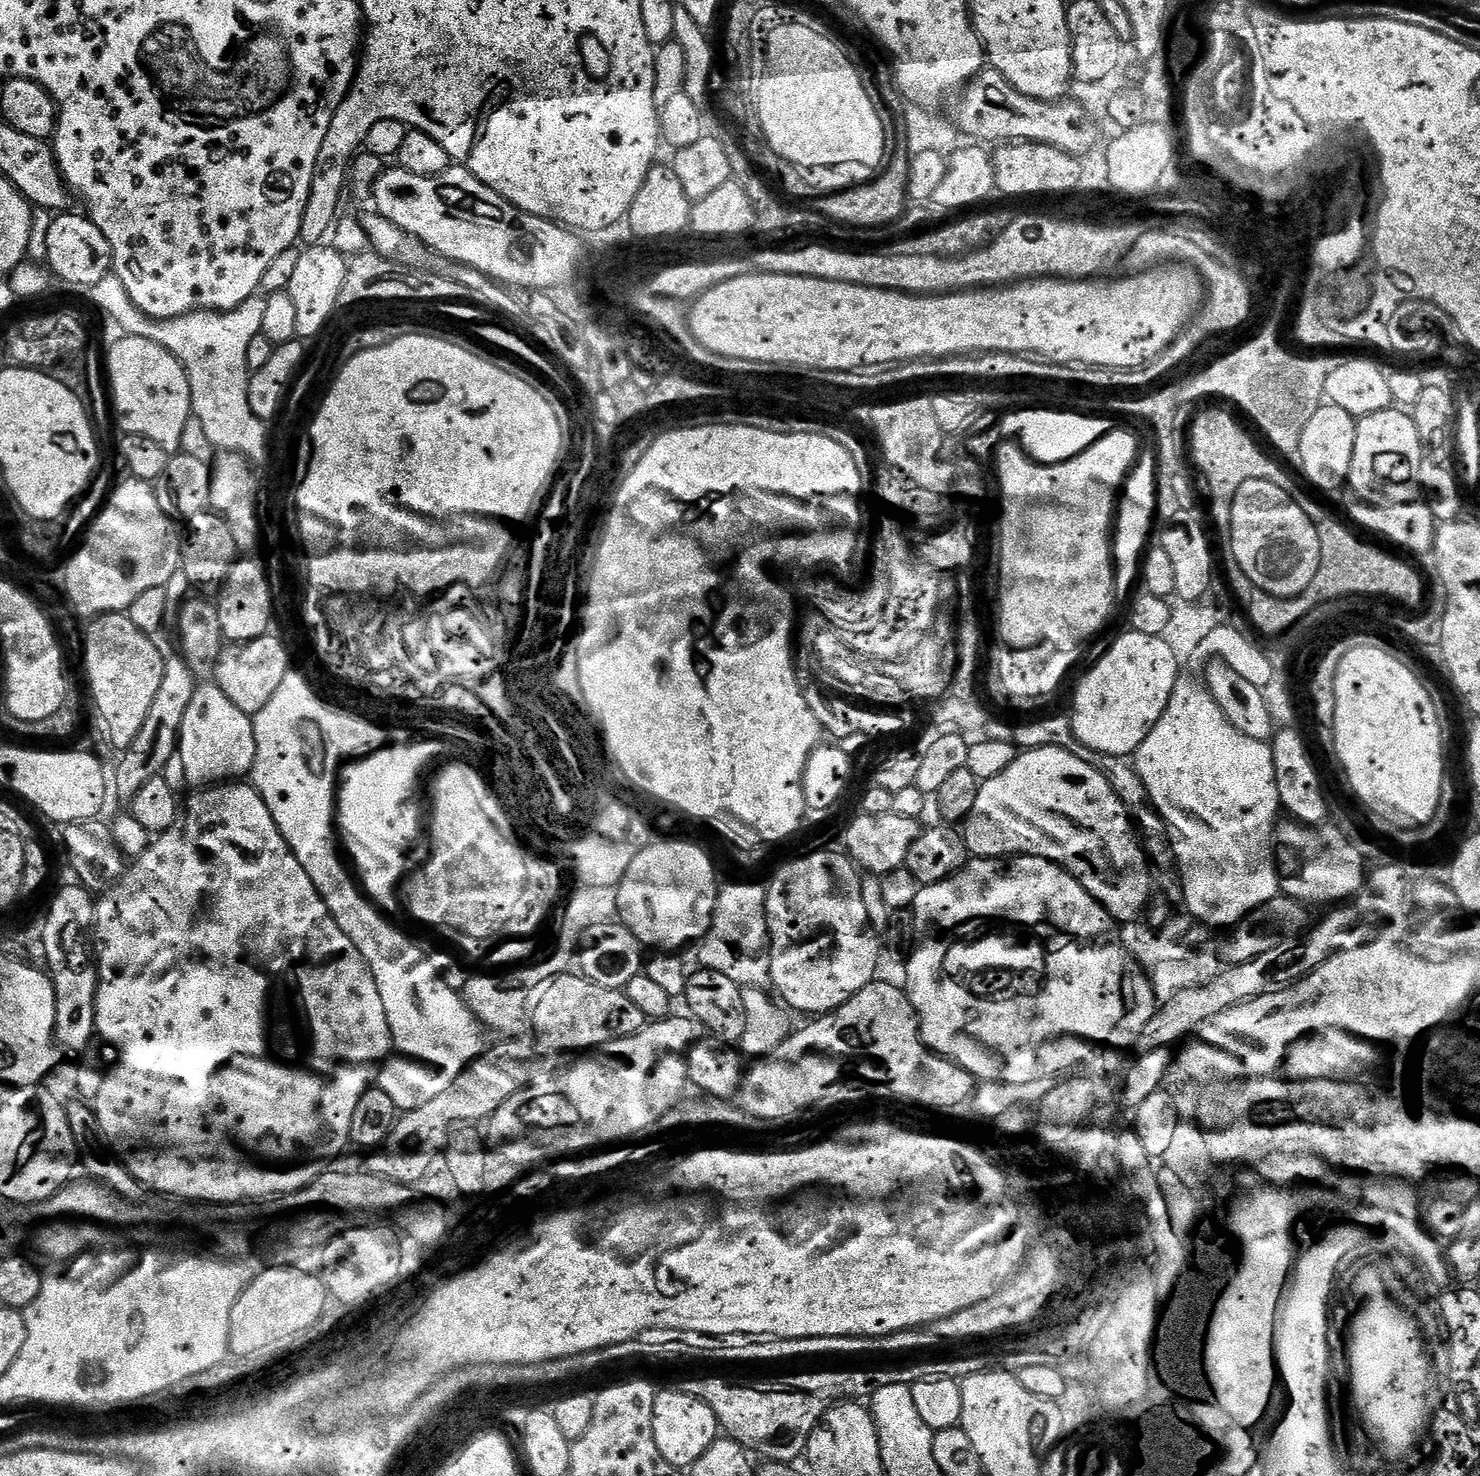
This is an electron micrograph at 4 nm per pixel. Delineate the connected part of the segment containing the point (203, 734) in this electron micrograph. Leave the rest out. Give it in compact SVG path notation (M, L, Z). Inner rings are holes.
M208 682L195 689L190 698L190 706L186 706L186 718L182 718L179 740L176 743L176 752L170 758L162 773L166 782L176 793L183 793L183 788L188 790L203 790L209 786L219 786L225 782L236 782L247 777L254 766L256 757L256 739L254 738L253 717L248 716L222 690L215 682Z

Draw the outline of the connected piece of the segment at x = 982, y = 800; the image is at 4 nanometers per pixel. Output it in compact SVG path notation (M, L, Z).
M1067 748L1021 751L998 778L983 781L977 790L974 808L963 821L962 835L964 845L976 858L1037 856L1054 862L1067 870L1120 926L1139 921L1148 899L1154 896L1152 869L1131 816L1122 806L1118 794L1110 790L1110 782Z

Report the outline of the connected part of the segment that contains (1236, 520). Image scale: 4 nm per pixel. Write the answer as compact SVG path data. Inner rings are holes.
M1247 480L1242 482L1242 486L1238 486L1238 494L1234 494L1230 514L1230 538L1231 551L1236 559L1236 565L1240 567L1243 579L1272 596L1287 598L1302 594L1302 590L1306 590L1306 586L1314 582L1314 574L1318 574L1322 551L1318 542L1318 530L1314 522L1310 522L1306 510L1302 510L1302 506L1298 506L1298 502L1290 498L1288 489L1274 486L1274 482Z

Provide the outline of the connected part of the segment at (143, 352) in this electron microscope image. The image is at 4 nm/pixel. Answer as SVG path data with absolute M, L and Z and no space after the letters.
M121 335L108 352L108 372L121 433L138 433L151 438L170 454L181 451L182 431L192 415L191 386L187 372L156 342Z

